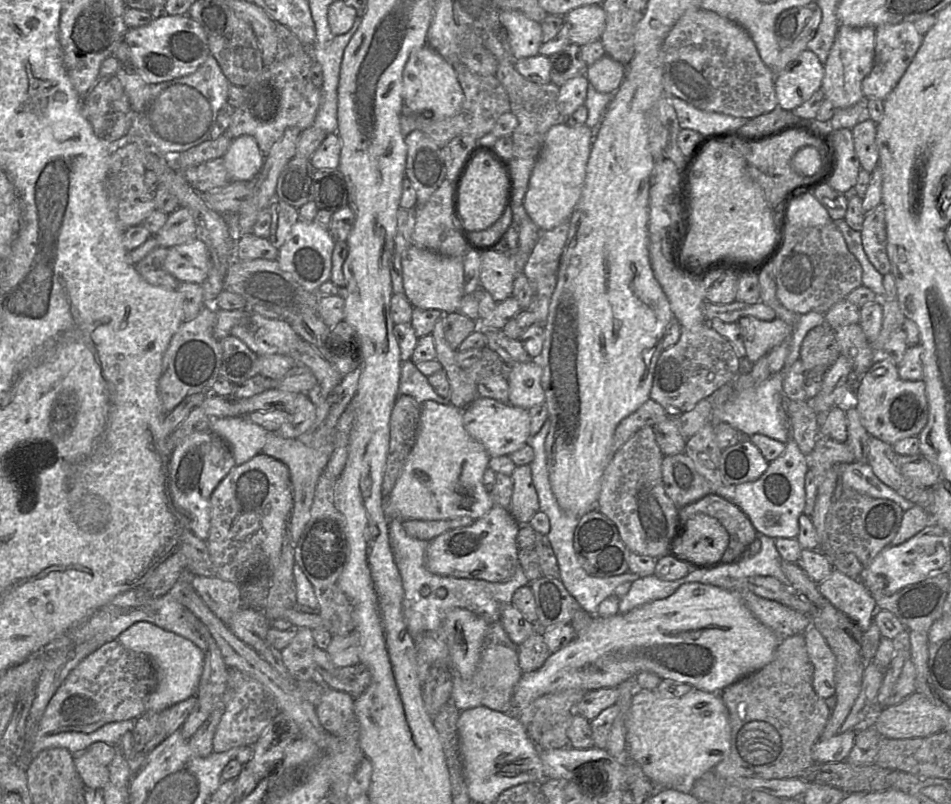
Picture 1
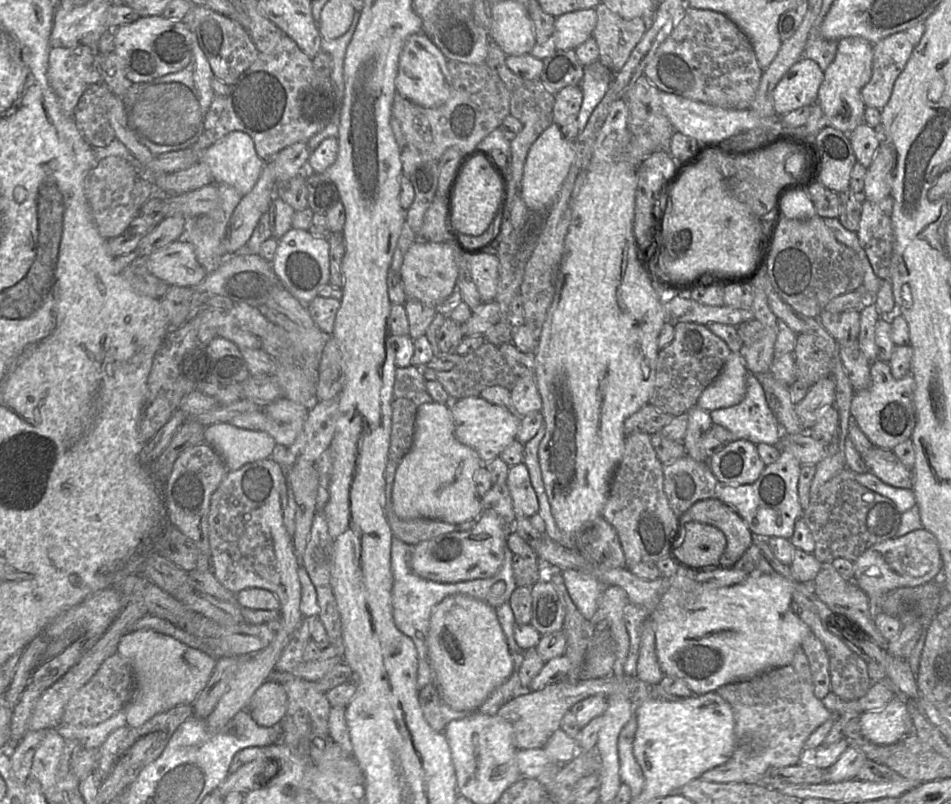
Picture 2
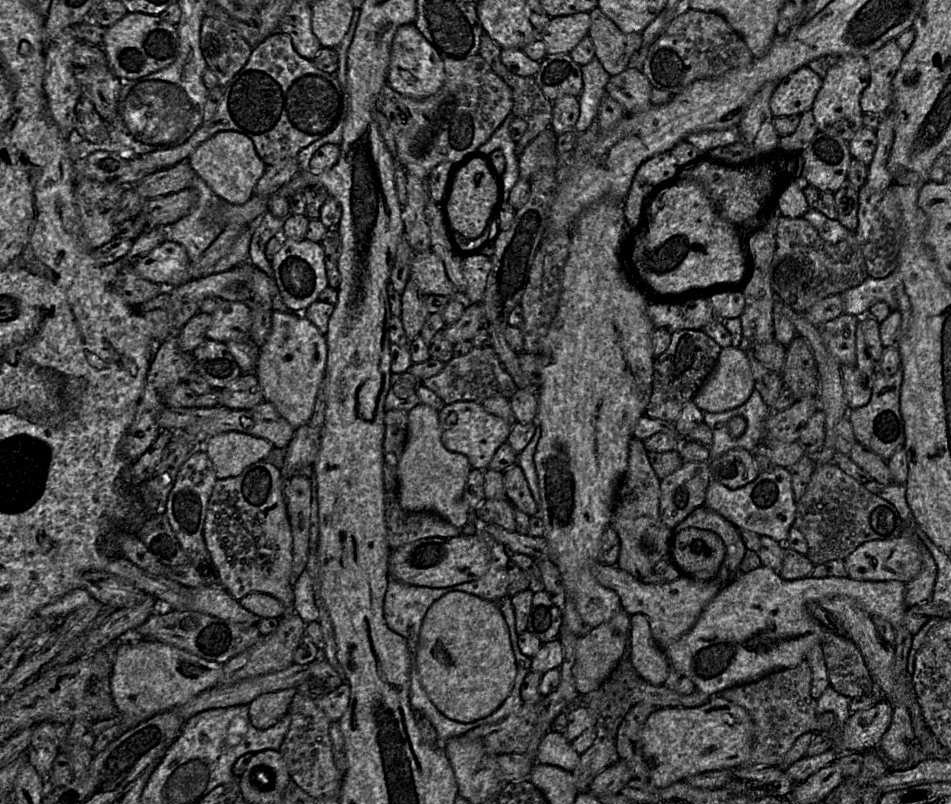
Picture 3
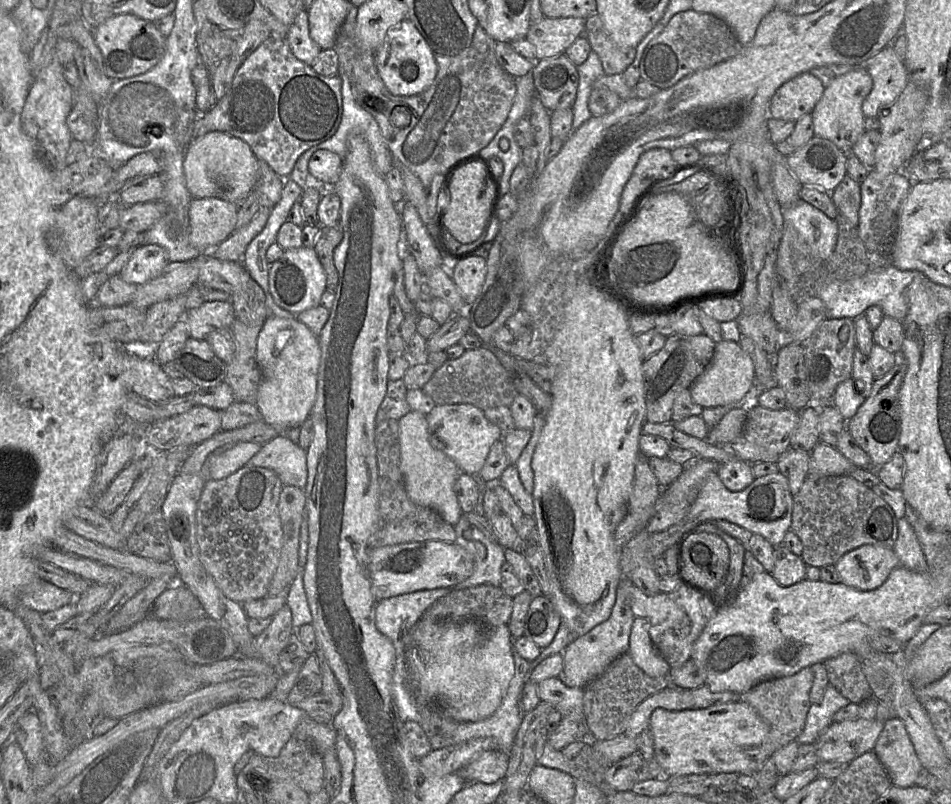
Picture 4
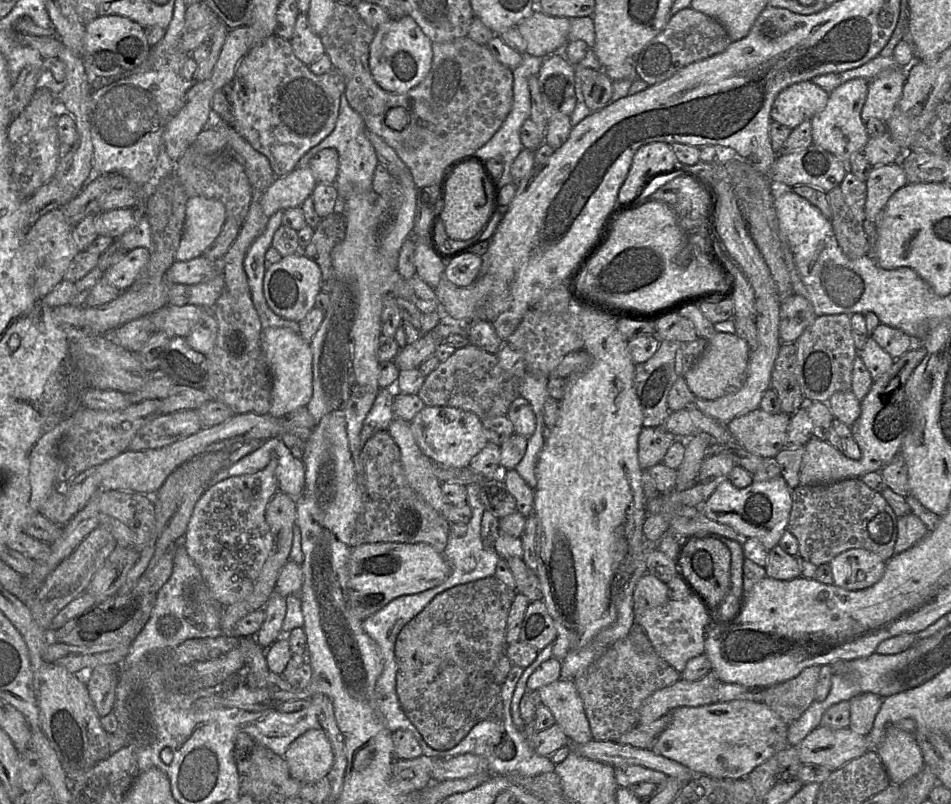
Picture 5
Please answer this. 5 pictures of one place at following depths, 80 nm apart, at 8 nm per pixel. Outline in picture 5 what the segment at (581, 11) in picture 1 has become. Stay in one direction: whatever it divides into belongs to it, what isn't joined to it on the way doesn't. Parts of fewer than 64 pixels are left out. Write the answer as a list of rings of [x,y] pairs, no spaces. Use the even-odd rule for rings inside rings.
[[[537,8],[516,26],[526,41],[525,52],[535,57],[562,51],[569,42],[569,28],[569,18],[549,16]]]

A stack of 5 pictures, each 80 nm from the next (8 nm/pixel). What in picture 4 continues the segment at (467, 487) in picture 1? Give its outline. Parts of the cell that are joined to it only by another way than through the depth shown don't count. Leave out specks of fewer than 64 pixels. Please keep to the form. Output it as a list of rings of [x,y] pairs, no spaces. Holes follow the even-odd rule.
[[[411,410],[402,416],[399,419],[399,438],[401,472],[409,498],[416,504],[433,509],[446,522],[455,526],[463,515],[454,492],[461,469],[450,457],[431,445],[425,414]]]

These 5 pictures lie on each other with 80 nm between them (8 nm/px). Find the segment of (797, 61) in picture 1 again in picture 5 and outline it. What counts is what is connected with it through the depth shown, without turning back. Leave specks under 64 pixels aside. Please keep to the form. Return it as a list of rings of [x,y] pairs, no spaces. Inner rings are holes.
[[[811,80],[794,83],[783,89],[771,108],[772,121],[791,129],[822,111],[829,94]]]

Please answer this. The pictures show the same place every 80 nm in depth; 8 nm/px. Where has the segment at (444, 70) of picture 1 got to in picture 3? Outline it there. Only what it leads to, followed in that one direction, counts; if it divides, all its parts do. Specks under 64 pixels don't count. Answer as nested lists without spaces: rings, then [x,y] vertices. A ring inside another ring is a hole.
[[[414,23],[401,25],[395,33],[390,50],[387,84],[404,96],[423,99],[438,92],[444,81],[444,61],[440,54]]]

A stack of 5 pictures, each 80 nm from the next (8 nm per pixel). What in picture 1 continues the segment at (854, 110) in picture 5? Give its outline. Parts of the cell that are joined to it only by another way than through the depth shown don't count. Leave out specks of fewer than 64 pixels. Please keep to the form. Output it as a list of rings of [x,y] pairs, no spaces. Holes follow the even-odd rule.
[[[839,25],[824,65],[824,78],[821,85],[825,99],[831,101],[836,110],[849,108],[864,97],[861,86],[863,79],[873,67],[875,39],[876,28]]]

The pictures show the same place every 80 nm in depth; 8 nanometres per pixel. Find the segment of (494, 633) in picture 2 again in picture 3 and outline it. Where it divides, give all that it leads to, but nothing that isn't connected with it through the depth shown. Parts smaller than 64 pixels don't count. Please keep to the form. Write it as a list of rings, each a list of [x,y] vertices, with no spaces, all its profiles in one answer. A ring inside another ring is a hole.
[[[463,592],[439,598],[423,619],[416,666],[427,696],[449,719],[470,723],[494,713],[516,677],[509,630],[498,605]]]

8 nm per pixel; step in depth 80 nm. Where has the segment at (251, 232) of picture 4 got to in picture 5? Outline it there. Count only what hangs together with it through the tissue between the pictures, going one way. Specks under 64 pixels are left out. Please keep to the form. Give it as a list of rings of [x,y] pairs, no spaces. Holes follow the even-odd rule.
[[[309,166],[305,168],[295,168],[289,174],[278,177],[274,183],[262,194],[260,198],[264,215],[270,218],[279,210],[300,207],[302,203],[312,195],[317,180]]]

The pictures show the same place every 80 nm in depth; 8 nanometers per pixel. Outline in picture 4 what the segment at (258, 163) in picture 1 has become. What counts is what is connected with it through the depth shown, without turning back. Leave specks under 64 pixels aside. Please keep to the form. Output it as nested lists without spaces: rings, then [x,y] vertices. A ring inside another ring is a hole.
[[[220,131],[192,139],[183,158],[186,186],[193,199],[219,198],[231,203],[245,200],[258,177],[258,158],[243,140]]]

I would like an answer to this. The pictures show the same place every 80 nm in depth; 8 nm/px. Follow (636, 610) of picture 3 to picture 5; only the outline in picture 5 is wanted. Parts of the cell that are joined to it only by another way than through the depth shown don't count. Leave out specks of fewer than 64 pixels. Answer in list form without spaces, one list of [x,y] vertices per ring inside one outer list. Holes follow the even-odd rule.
[[[691,595],[684,600],[670,599],[664,605],[645,610],[640,616],[640,625],[648,635],[655,651],[682,673],[690,659],[704,654],[708,632],[715,622],[702,603]]]

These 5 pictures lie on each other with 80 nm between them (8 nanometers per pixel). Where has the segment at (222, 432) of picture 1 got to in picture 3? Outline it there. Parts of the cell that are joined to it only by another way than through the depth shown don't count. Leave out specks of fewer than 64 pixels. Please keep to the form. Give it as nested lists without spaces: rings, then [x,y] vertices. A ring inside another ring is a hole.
[[[238,431],[217,434],[202,447],[220,480],[238,476],[246,467],[265,460],[274,448],[263,438]]]

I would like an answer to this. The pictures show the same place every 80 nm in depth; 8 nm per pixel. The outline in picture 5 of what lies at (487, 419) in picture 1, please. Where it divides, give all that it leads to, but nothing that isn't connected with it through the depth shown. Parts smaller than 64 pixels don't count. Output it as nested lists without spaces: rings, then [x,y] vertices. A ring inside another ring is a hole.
[[[426,406],[410,421],[410,428],[420,450],[435,463],[455,468],[469,467],[471,459],[489,442],[483,420],[460,408]]]

